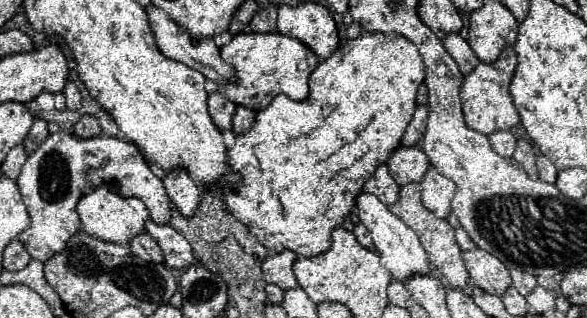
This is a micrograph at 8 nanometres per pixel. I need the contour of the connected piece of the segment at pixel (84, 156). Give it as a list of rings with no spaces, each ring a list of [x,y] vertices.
[[[70,132],[48,134],[46,140],[40,144],[40,148],[28,156],[16,180],[32,220],[30,228],[24,230],[18,238],[34,260],[48,262],[56,252],[62,252],[66,248],[68,240],[76,232],[82,230],[82,220],[76,214],[76,204],[88,192],[90,186],[88,170],[98,172],[100,180],[108,184],[112,192],[140,198],[146,204],[150,218],[156,224],[170,222],[172,206],[164,190],[164,184],[160,178],[152,174],[144,156],[132,142],[124,138],[110,138],[104,134],[92,138],[80,138]]]

